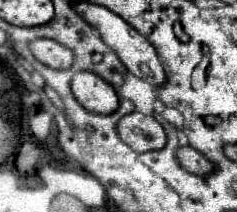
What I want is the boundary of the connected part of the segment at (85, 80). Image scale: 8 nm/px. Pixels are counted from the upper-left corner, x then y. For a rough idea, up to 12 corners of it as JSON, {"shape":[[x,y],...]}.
{"shape":[[93,72],[71,80],[75,100],[89,112],[111,114],[117,92]]}

